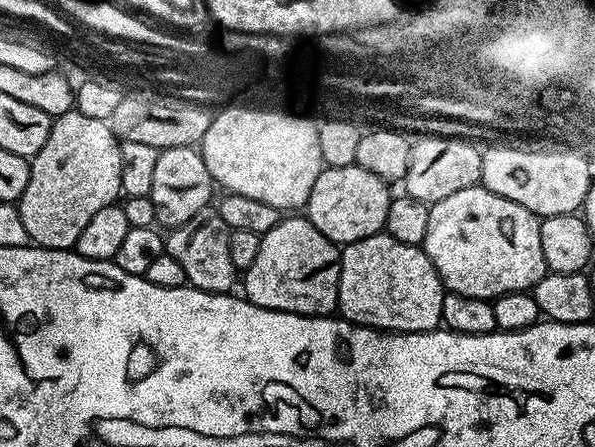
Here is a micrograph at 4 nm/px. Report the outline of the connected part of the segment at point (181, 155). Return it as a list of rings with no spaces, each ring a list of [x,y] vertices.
[[[197,146],[173,147],[158,152],[149,196],[156,209],[158,223],[163,228],[173,229],[184,225],[184,221],[192,221],[196,213],[211,206],[215,198],[214,191],[216,192],[214,178],[212,173],[208,173],[208,165],[204,165],[204,157]]]

